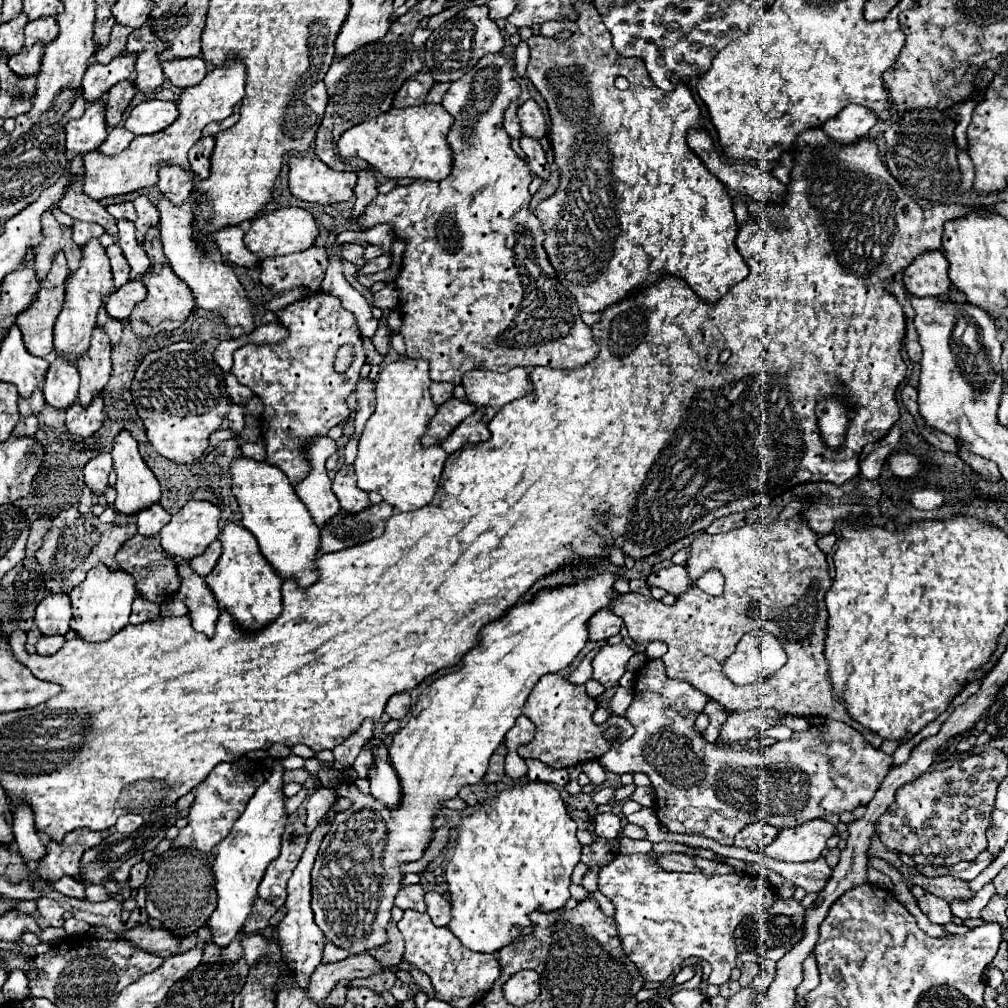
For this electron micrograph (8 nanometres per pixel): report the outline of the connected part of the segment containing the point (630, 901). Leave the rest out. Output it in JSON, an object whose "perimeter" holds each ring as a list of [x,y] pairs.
{"perimeter":[[[619,854],[611,864],[599,872],[599,890],[613,902],[617,932],[623,944],[623,952],[639,968],[641,976],[647,982],[667,980],[683,960],[697,956],[711,966],[709,984],[721,986],[729,980],[731,970],[735,968],[737,948],[735,948],[735,930],[745,916],[767,912],[777,900],[771,884],[747,874],[731,876],[703,876],[703,874],[685,874],[685,872],[667,872],[663,870],[649,854]]]}

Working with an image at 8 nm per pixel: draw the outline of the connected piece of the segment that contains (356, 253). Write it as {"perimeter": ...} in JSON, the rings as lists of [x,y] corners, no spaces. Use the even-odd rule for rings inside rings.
{"perimeter":[[[343,244],[341,246],[341,258],[355,264],[357,268],[363,268],[363,264],[367,262],[363,258],[363,246],[355,246],[355,244]]]}

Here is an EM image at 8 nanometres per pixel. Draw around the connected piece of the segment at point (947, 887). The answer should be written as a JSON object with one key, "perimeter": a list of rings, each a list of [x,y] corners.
{"perimeter":[[[913,874],[913,876],[907,876],[905,878],[909,886],[921,886],[925,892],[929,894],[935,894],[947,902],[953,902],[953,900],[971,900],[975,894],[971,892],[969,888],[969,882],[965,880],[959,880],[959,878],[953,878],[953,876],[939,876],[939,878],[927,878],[923,874]]]}

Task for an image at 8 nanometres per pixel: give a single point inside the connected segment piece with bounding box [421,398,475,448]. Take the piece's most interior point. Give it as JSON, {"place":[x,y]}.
{"place":[454,412]}

